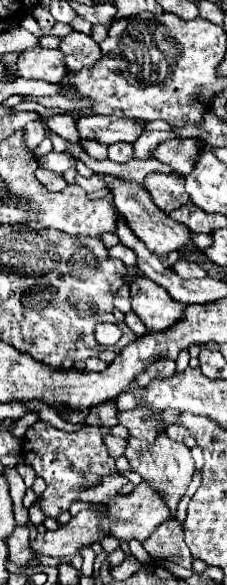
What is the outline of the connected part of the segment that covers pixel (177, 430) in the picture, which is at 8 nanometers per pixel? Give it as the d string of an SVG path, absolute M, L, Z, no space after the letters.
M178 424L170 425L166 428L166 432L170 439L174 441L182 441L190 449L197 446L194 437L190 434L189 430Z

